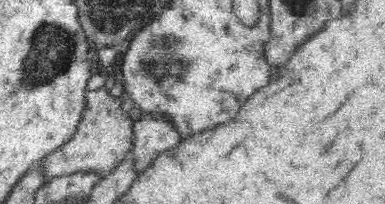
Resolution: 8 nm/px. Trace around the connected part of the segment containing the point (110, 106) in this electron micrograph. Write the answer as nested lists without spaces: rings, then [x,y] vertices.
[[[105,87],[87,91],[79,121],[74,134],[68,142],[47,154],[37,164],[41,171],[42,186],[46,186],[52,178],[68,176],[70,174],[98,174],[103,176],[116,168],[131,149],[131,122],[135,114],[122,109],[121,98],[112,96]]]

